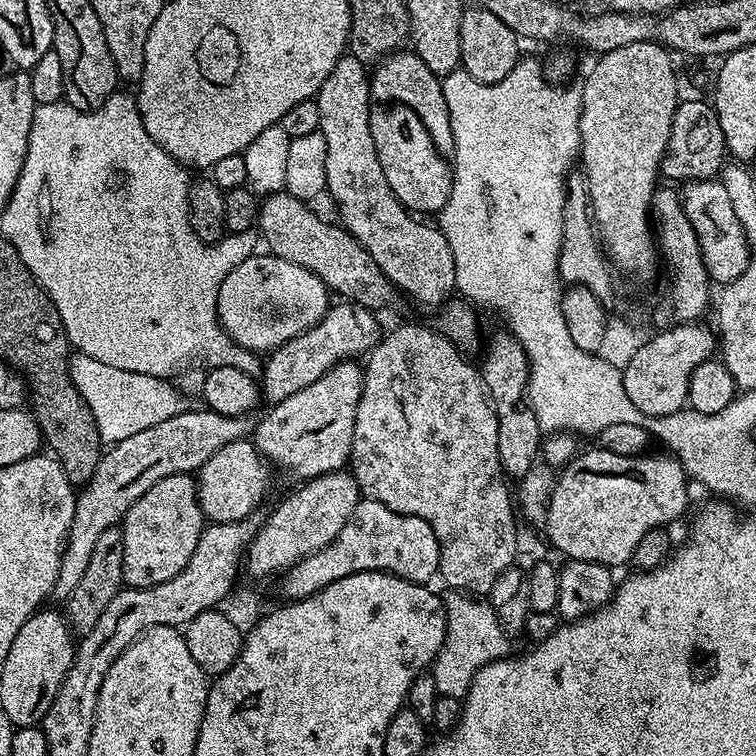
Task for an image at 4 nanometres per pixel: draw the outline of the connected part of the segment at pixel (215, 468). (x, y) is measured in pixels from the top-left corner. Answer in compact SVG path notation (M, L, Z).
M245 438L238 442L230 442L222 446L205 462L195 477L196 497L200 503L200 509L205 521L214 524L226 522L238 522L247 520L252 512L264 500L268 492L268 483L271 482L270 465L260 451L256 449L251 439Z

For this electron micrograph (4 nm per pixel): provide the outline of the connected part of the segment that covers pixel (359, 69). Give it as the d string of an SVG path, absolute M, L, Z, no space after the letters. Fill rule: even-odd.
M350 54L340 57L340 61L330 70L330 78L322 82L320 93L314 97L320 115L318 131L326 142L325 189L327 195L336 199L336 208L340 211L339 223L350 233L374 258L382 274L401 293L404 292L412 300L425 304L433 310L448 303L456 287L454 278L454 254L450 254L450 242L440 233L439 227L419 224L413 213L401 204L393 194L392 187L386 182L386 174L378 162L378 154L374 150L374 138L370 138L370 102L369 69L358 58Z

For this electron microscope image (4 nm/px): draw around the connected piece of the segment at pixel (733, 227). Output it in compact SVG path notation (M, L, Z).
M719 179L694 180L685 183L682 188L682 199L686 218L690 218L690 226L694 226L698 246L702 254L702 262L708 271L709 281L713 285L723 286L734 282L746 270L749 248L746 234L741 222L738 222L733 207L730 206L729 195Z

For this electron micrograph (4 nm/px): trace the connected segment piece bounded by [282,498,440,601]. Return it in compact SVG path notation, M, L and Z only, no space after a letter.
M361 498L358 506L354 506L354 514L350 514L346 526L342 526L342 530L338 530L338 538L334 538L334 542L322 546L322 550L299 560L294 567L283 573L282 581L284 580L284 592L288 595L285 597L289 601L293 601L304 600L310 594L330 586L330 582L338 582L338 578L346 578L350 574L359 572L388 572L403 580L427 585L432 582L428 580L437 579L439 570L438 538L434 538L434 530L430 530L430 526L426 522L422 522L422 518L398 514L382 502Z

